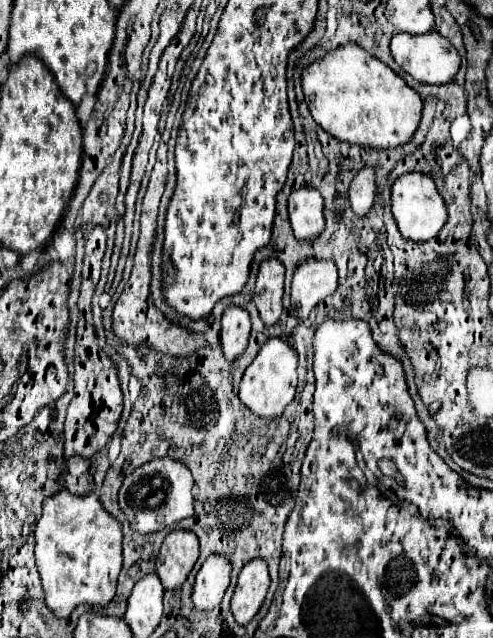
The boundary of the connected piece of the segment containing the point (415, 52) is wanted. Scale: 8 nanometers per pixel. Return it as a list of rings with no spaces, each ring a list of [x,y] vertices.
[[[435,30],[421,34],[421,36],[413,36],[407,32],[395,34],[391,40],[391,54],[393,54],[395,62],[411,78],[415,78],[417,82],[423,82],[423,84],[431,84],[431,86],[443,86],[443,84],[451,82],[457,76],[459,64],[461,64],[459,52],[453,48],[453,44]]]

